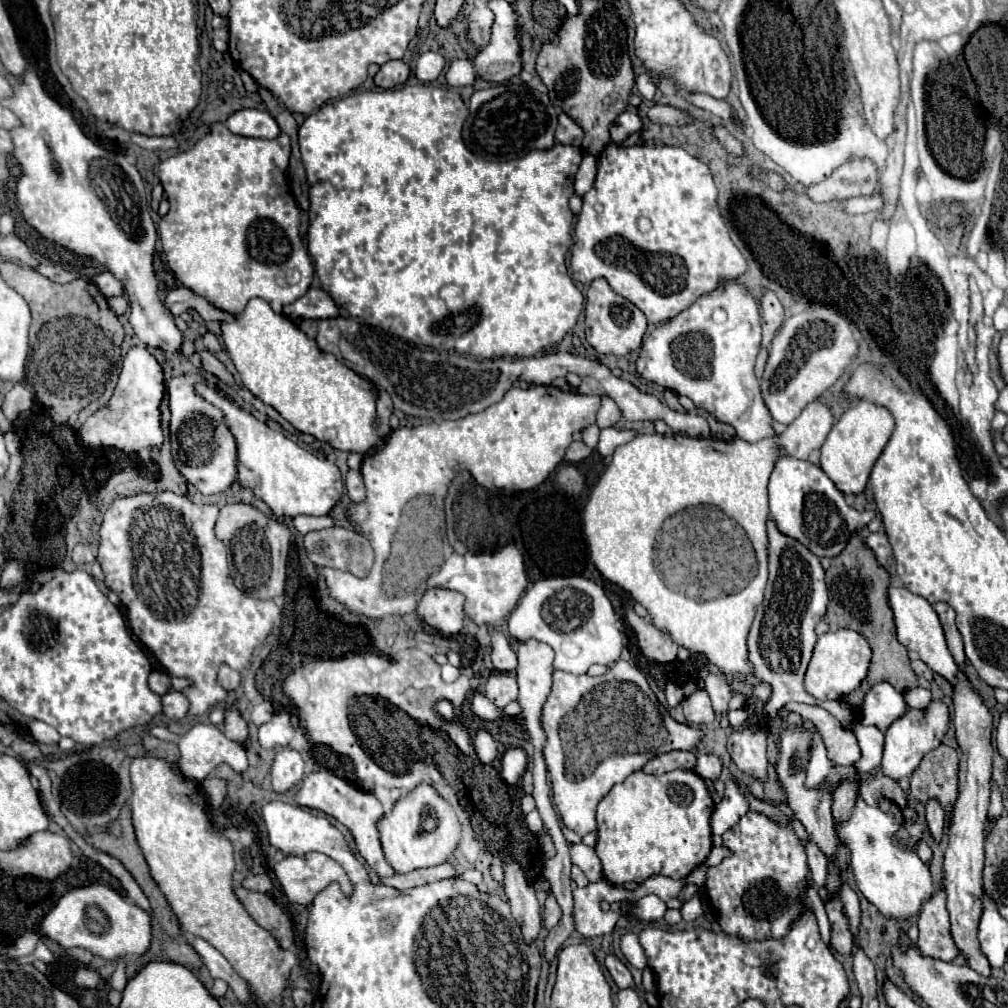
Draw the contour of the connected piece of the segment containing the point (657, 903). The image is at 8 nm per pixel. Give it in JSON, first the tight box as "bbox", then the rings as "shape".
{"bbox":[630,895,666,921],"shape":[[[646,895],[638,899],[638,907],[632,909],[630,915],[634,915],[636,919],[644,919],[644,921],[656,921],[664,917],[664,913],[666,913],[666,903],[656,895]]]}

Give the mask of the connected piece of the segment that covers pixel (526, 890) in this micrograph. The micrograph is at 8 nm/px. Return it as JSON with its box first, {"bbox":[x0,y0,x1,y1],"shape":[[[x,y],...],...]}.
{"bbox":[504,863,542,943],"shape":[[[504,863],[504,875],[506,875],[504,891],[512,907],[512,917],[520,925],[524,943],[534,943],[542,927],[540,907],[536,901],[534,887],[528,885],[518,863]]]}

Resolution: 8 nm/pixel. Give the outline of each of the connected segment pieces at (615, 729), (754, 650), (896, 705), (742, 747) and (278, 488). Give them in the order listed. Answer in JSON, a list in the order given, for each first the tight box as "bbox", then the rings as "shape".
[{"bbox":[542,661,702,837],"shape":[[[616,661],[602,677],[554,671],[552,693],[542,711],[542,727],[548,735],[544,757],[552,783],[552,803],[564,825],[580,837],[596,831],[596,807],[616,783],[642,769],[654,755],[674,749],[692,751],[702,741],[702,731],[680,725],[670,715],[666,733],[664,709],[640,669],[628,661]]]},{"bbox":[748,521,859,727],"shape":[[[768,521],[768,563],[770,563],[770,579],[764,595],[762,607],[756,611],[756,619],[752,623],[748,635],[748,651],[750,661],[754,663],[756,679],[770,683],[772,697],[764,707],[764,717],[772,719],[778,709],[782,709],[790,701],[808,703],[826,709],[834,715],[844,727],[854,727],[859,720],[841,700],[820,701],[806,693],[804,689],[804,671],[812,657],[812,649],[816,645],[818,635],[814,627],[824,619],[828,605],[828,591],[824,583],[824,569],[818,557],[810,555],[802,543],[790,539],[774,527],[774,521]]]},{"bbox":[862,683,908,731],"shape":[[[878,683],[866,695],[866,703],[862,707],[862,723],[874,725],[880,731],[886,731],[896,719],[906,713],[908,705],[904,697],[890,687],[890,683]]]},{"bbox":[728,727,766,781],"shape":[[[742,727],[732,731],[728,751],[742,773],[758,781],[766,781],[766,733],[758,727]]]},{"bbox":[194,383,346,517],"shape":[[[196,383],[194,391],[224,413],[226,427],[236,439],[236,483],[240,483],[242,487],[250,487],[252,493],[272,509],[274,517],[318,517],[326,515],[340,501],[346,487],[340,477],[340,469],[334,463],[314,457],[310,451],[302,449],[282,433],[270,429],[250,411],[232,403],[218,385],[208,387],[204,383]]]}]

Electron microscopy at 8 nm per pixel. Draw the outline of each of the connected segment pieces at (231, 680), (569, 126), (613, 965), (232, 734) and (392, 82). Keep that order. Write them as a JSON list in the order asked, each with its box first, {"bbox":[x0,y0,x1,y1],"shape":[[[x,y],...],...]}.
[{"bbox":[218,665,240,691],"shape":[[[220,665],[218,669],[218,683],[226,689],[226,691],[234,691],[240,687],[240,673],[234,671],[228,665]]]},{"bbox":[556,113,584,147],"shape":[[[562,113],[558,117],[558,129],[556,129],[556,141],[562,143],[562,145],[574,145],[574,147],[580,147],[584,135],[582,135],[582,129],[566,115]]]},{"bbox":[606,955,634,989],"shape":[[[608,955],[608,957],[606,957],[606,969],[610,971],[614,983],[616,983],[620,989],[634,987],[634,979],[632,979],[628,967],[626,967],[622,961],[618,961],[614,955]]]},{"bbox":[224,709,248,743],"shape":[[[228,709],[226,713],[226,721],[224,721],[224,733],[230,741],[236,743],[244,743],[248,737],[248,725],[246,721],[240,717],[240,713],[236,709]]]},{"bbox":[374,61,410,89],"shape":[[[388,61],[374,75],[374,83],[382,89],[394,89],[402,85],[408,79],[408,75],[410,75],[410,69],[404,61]]]}]

